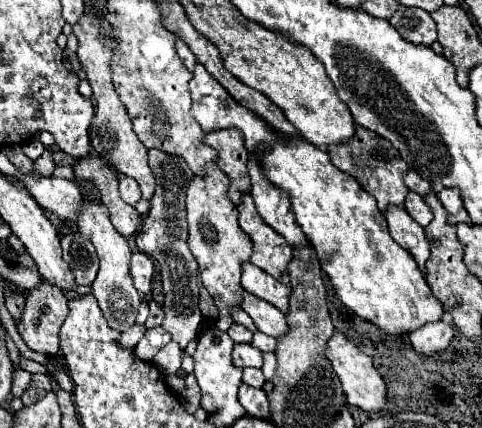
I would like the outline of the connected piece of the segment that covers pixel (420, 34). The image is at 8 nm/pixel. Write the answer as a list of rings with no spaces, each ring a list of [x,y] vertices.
[[[400,5],[394,17],[390,17],[390,25],[400,33],[402,39],[414,45],[430,47],[436,41],[436,25],[430,13],[422,9]]]

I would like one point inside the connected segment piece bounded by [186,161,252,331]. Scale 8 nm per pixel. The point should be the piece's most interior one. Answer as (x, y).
(216, 241)

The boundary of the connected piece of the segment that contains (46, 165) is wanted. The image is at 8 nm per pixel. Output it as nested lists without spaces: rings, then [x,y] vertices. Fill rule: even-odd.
[[[44,151],[38,161],[34,163],[34,171],[40,173],[40,175],[52,175],[54,171],[54,161],[52,161],[52,153],[50,151]]]

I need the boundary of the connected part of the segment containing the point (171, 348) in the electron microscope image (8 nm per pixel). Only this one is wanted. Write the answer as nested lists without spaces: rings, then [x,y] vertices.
[[[170,341],[166,347],[162,347],[156,357],[154,357],[154,367],[158,367],[158,371],[162,375],[172,375],[180,371],[180,357],[182,357],[182,349]]]

